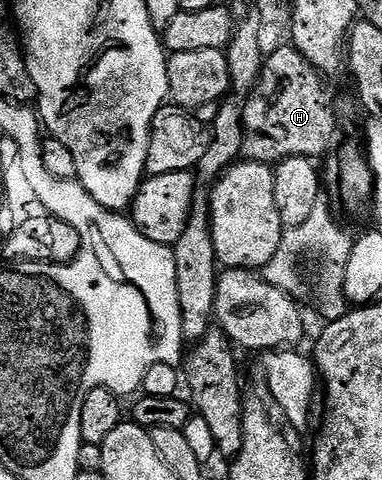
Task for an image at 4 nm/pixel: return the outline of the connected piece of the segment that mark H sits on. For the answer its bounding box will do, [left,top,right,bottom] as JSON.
[243,45,339,166]

